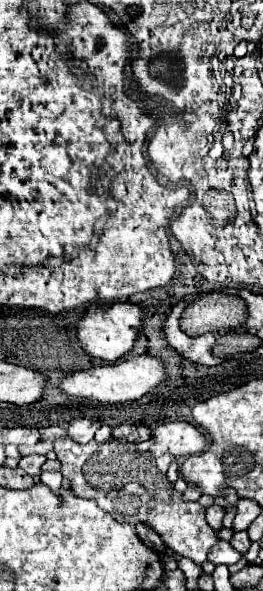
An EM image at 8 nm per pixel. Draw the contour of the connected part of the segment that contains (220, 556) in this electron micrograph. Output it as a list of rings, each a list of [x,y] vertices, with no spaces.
[[[219,540],[219,542],[209,550],[209,560],[211,560],[213,564],[231,566],[231,564],[235,564],[239,558],[241,558],[241,554],[239,554],[229,542],[223,542],[223,540]]]

